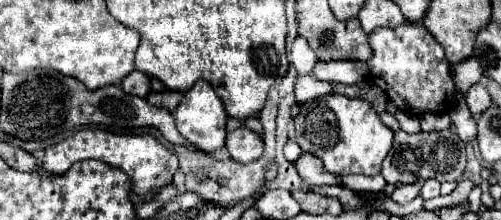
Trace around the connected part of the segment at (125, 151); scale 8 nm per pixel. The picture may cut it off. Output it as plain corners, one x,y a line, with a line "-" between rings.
96,127
83,128
68,138
64,138
62,142
48,146
42,168
58,176
58,174
64,174
74,162
80,162
80,160
102,160
110,166
124,170
132,178
132,190
138,196
144,196
146,200
152,200
150,198
152,190
160,190
162,186
170,184
174,172
178,170
178,156
166,146
162,146
154,136
150,134
140,134
140,136
112,134
112,132

